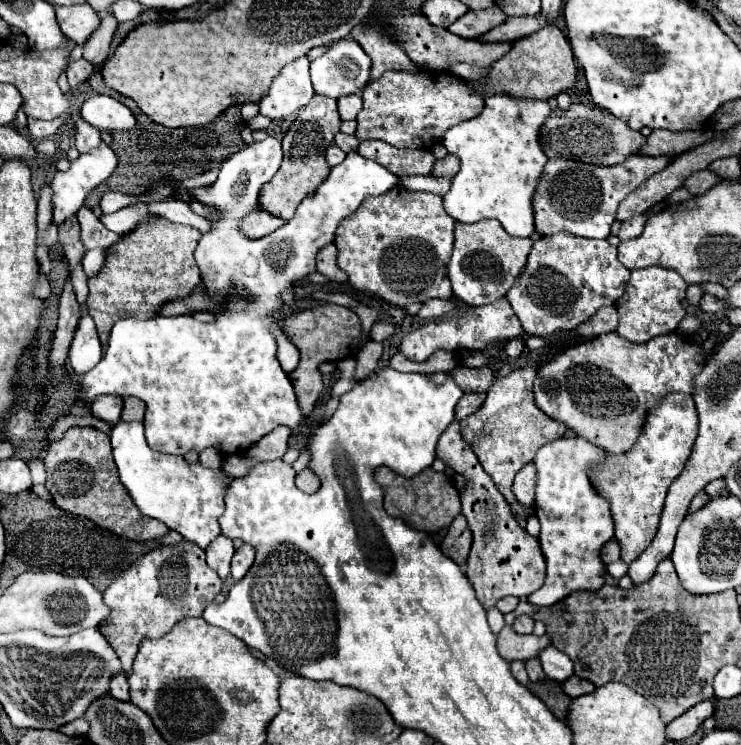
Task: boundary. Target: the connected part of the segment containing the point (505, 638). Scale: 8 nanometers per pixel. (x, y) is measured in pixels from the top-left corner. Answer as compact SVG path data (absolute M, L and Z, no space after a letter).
M502 627L498 633L498 653L502 659L508 661L526 661L536 657L546 645L550 645L550 639L546 635L516 635L512 627Z

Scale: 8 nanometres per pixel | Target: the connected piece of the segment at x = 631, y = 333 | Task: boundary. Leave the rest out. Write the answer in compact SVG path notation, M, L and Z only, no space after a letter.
M648 267L632 271L624 295L614 303L620 315L620 325L616 333L620 333L624 339L630 339L632 343L644 343L656 335L676 331L680 319L686 315L686 311L682 313L680 303L686 295L686 287L686 281L674 269Z

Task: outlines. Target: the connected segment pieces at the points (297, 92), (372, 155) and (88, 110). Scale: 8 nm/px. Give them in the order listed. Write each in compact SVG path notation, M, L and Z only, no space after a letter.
M300 57L288 63L280 75L272 81L270 91L260 99L260 115L266 115L272 121L284 121L286 117L298 113L314 97L310 83L310 59Z
M362 141L358 153L380 163L398 177L432 175L436 157L424 149L398 149L384 141Z
M92 95L88 101L82 105L82 119L96 127L98 131L130 131L136 125L136 119L132 111L108 97L108 95Z

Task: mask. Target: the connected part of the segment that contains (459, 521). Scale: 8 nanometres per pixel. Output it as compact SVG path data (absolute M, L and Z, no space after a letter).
M458 515L454 519L454 523L450 525L446 537L440 543L442 553L448 555L460 567L464 567L466 559L468 559L468 553L470 553L470 545L472 545L472 533L470 533L470 529L466 525L464 515Z

